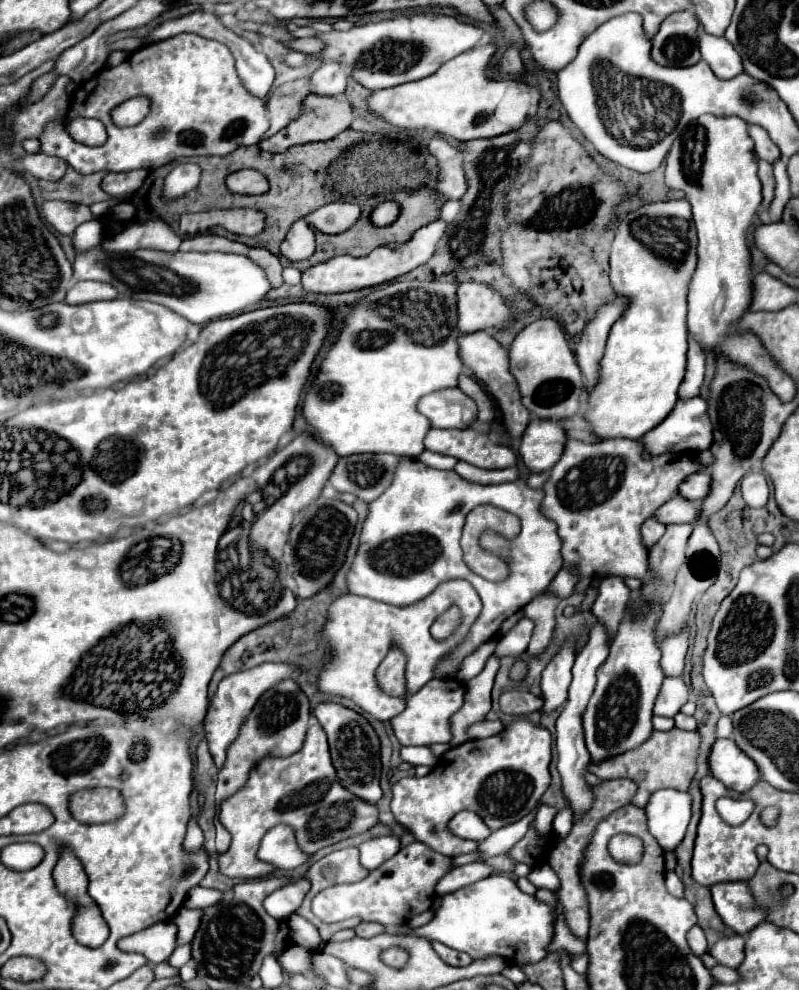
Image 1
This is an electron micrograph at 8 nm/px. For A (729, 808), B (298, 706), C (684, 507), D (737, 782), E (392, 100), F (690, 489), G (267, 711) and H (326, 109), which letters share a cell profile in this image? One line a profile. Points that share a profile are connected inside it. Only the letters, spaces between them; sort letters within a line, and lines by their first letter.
A
B G
C
D
E
F
H

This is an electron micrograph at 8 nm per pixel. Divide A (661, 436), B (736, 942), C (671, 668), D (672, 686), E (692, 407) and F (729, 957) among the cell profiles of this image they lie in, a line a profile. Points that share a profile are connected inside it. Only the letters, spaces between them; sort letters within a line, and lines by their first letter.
A E
B F
C
D

